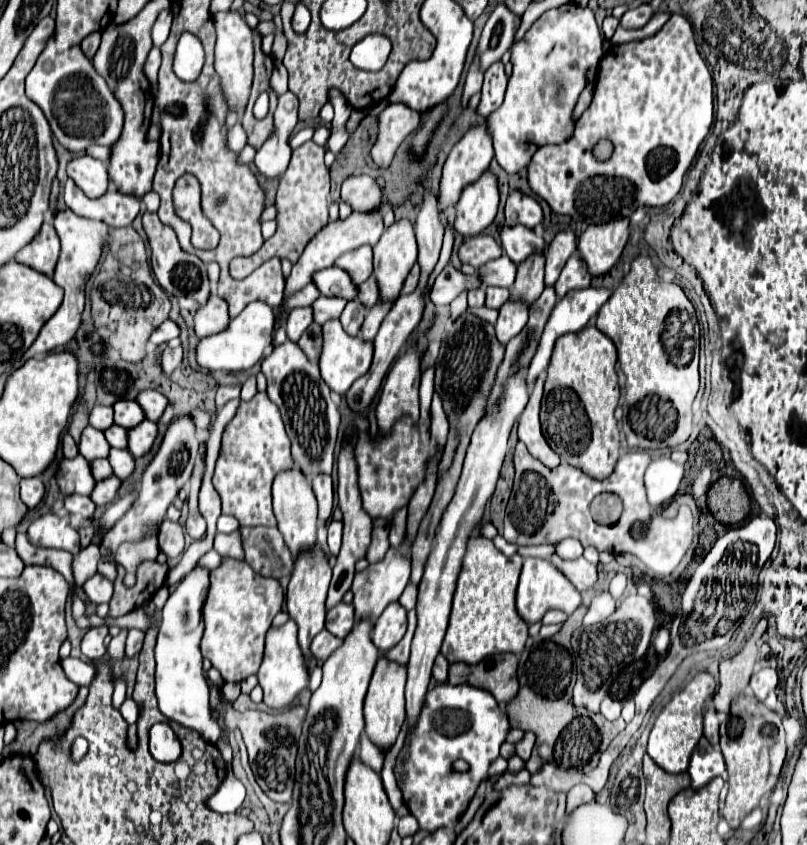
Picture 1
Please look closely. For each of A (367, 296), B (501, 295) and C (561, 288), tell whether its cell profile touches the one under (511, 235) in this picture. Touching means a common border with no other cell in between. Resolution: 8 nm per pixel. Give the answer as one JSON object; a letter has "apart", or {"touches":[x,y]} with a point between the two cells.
{"A":"apart","B":"apart","C":"apart"}

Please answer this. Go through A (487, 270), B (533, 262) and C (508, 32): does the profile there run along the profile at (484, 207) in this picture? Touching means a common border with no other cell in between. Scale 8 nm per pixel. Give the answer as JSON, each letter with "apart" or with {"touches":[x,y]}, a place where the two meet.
{"A":"apart","B":"apart","C":"apart"}

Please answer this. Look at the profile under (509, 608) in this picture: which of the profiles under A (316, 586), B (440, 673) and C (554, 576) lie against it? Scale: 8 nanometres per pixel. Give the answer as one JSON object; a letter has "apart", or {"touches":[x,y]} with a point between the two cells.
{"A":"apart","B":{"touches":[445,658]},"C":{"touches":[515,595]}}

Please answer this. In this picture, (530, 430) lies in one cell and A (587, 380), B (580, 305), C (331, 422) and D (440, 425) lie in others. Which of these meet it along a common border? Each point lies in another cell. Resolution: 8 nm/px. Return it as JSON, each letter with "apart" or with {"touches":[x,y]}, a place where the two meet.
{"A":{"touches":[541,422]},"B":{"touches":[536,378]},"C":"apart","D":"apart"}

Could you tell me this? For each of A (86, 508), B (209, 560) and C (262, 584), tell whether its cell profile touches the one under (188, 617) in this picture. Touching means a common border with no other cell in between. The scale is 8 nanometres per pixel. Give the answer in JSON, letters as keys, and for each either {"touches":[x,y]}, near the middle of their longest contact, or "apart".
{"A":"apart","B":{"touches":[202,568]},"C":{"touches":[202,615]}}

